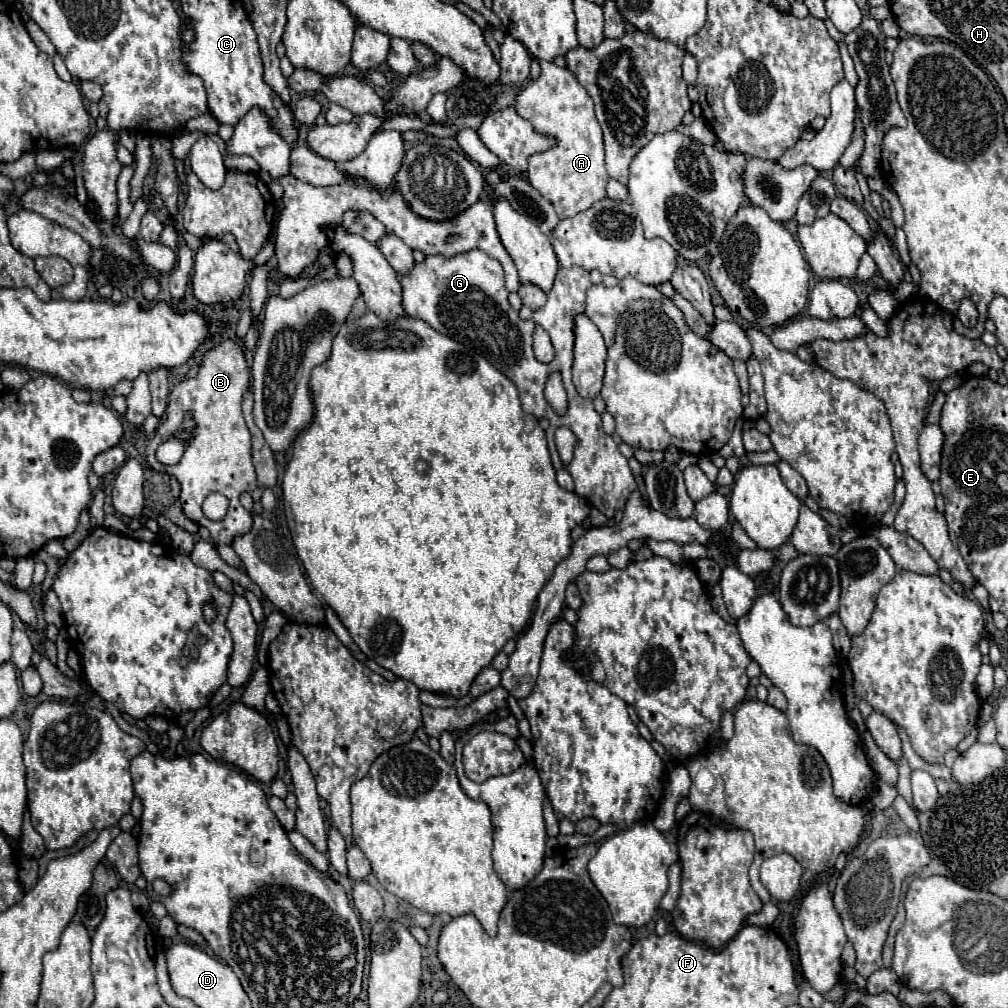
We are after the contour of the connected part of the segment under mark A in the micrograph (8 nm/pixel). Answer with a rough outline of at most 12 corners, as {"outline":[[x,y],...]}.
{"outline":[[538,59],[514,101],[554,139],[530,185],[564,219],[606,197],[602,129],[566,67]]}

